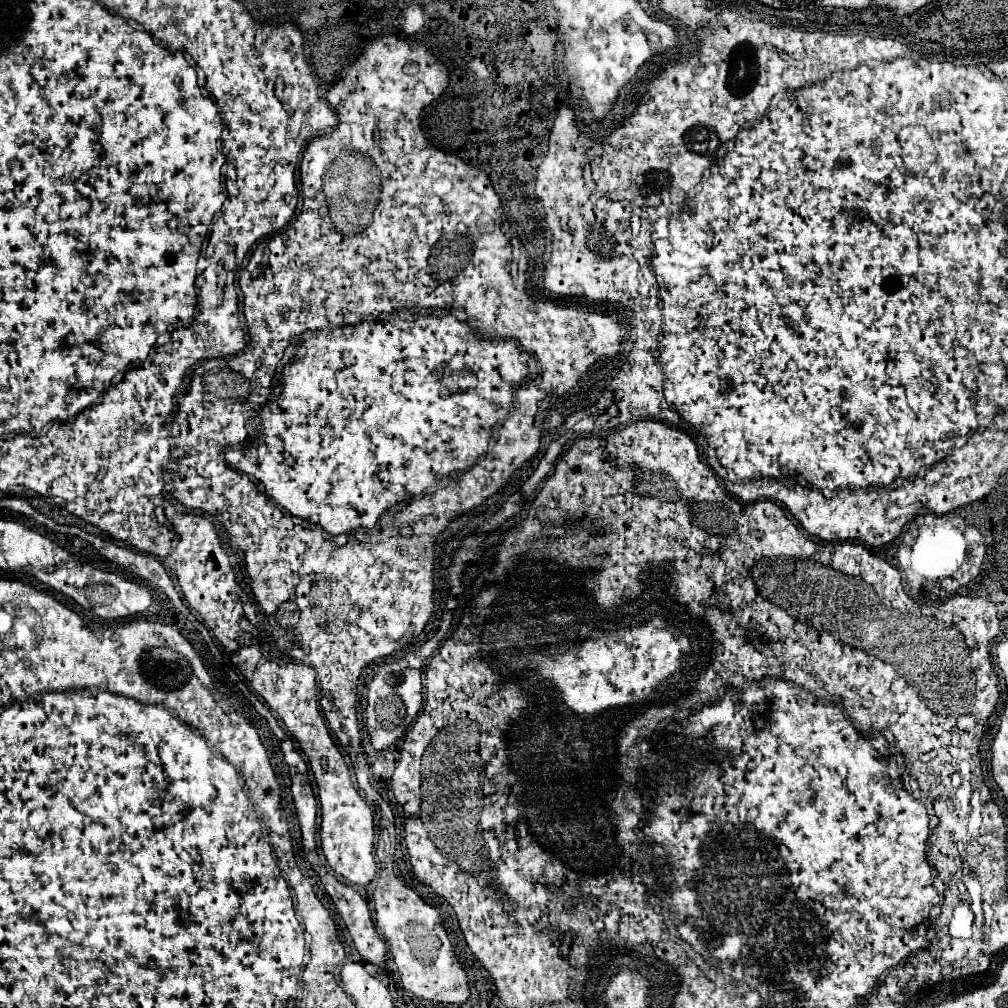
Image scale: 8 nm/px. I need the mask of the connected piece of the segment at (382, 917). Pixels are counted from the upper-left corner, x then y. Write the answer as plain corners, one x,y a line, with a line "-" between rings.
382,808
381,811
383,812
377,813
375,817
378,821
375,822
375,826
379,826
376,856
380,860
380,876
372,894
378,934
386,942
394,958
394,964
400,972
400,980
408,992
424,1000
462,1004
470,995
466,974
458,958
454,956
452,944
440,922
440,914
436,912
436,908
426,904
416,892
410,892
408,886
404,886
392,874
392,856
396,850
394,818
392,818
391,808

